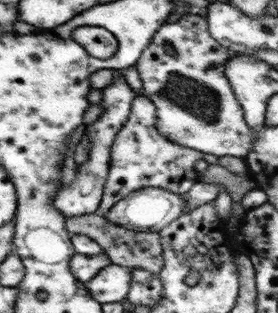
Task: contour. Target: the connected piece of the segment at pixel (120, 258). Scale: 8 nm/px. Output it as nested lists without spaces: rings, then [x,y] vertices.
[[[95,213],[83,214],[83,216],[69,216],[65,218],[65,229],[71,235],[82,235],[90,238],[100,246],[111,264],[128,269],[142,269],[148,273],[160,273],[162,269],[162,250],[160,236],[156,232],[142,232],[125,229],[112,224],[104,217]]]

